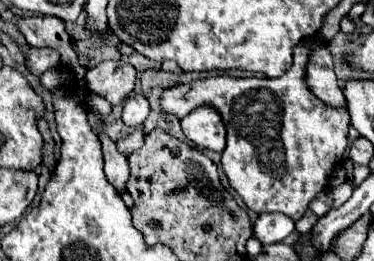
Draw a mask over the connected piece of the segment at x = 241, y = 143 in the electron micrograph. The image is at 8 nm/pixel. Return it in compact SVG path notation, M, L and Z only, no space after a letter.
M305 46L295 48L295 62L293 66L279 78L231 78L231 76L213 76L201 78L187 84L177 84L167 88L161 94L161 112L173 114L177 118L187 116L199 104L209 104L217 108L223 116L227 126L227 146L223 150L221 166L225 176L229 178L231 188L241 196L245 206L263 214L263 212L281 212L293 220L299 220L305 212L309 202L327 188L329 174L337 160L343 158L347 148L347 132L349 132L349 112L347 108L331 108L323 104L305 84L305 64L309 58L309 50Z

